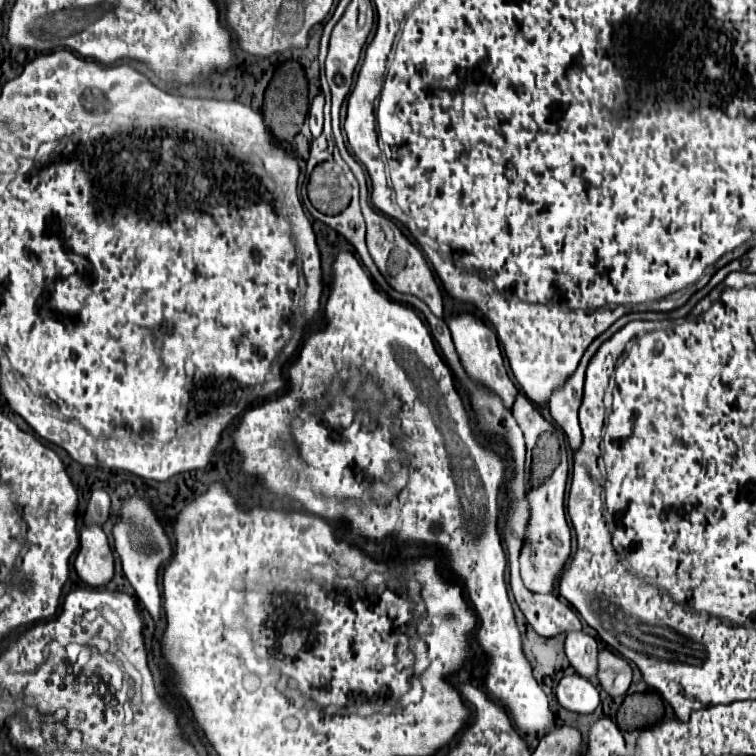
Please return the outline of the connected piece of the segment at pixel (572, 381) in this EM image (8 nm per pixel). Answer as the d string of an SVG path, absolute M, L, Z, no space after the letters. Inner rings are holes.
M585 363L577 367L573 377L569 377L569 383L565 383L561 389L557 389L557 393L553 393L549 405L553 421L565 431L569 447L573 451L577 451L583 441L577 421L577 413L583 399L583 381L585 381Z

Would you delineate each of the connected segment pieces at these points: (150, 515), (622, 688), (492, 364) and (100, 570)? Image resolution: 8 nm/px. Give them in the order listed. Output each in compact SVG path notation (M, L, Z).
M139 497L127 499L127 503L121 511L121 517L113 527L113 537L115 537L115 551L119 553L121 563L123 563L123 573L131 581L139 601L149 609L153 619L159 619L161 593L157 587L157 575L159 575L159 567L171 559L173 549L171 549L171 543L169 543L163 527L157 521L151 505Z
M603 649L599 653L599 683L611 697L621 697L631 685L631 666L623 657Z
M469 313L451 317L447 323L449 323L451 335L453 335L453 343L457 347L457 355L461 359L461 365L465 367L469 379L475 381L477 385L485 385L485 389L493 391L503 401L503 405L507 409L511 409L513 401L517 397L517 389L515 389L513 381L507 375L507 369L505 369L505 363L503 363L503 355L499 351L499 341L497 341L495 331L489 325L485 325L481 319L475 319Z
M83 527L75 571L89 587L105 587L115 575L115 557L101 527Z

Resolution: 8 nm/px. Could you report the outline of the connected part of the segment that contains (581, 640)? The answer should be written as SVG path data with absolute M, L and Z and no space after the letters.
M573 631L567 635L565 639L565 653L569 663L573 665L573 669L585 677L597 677L597 641L589 635L585 635L583 631Z

